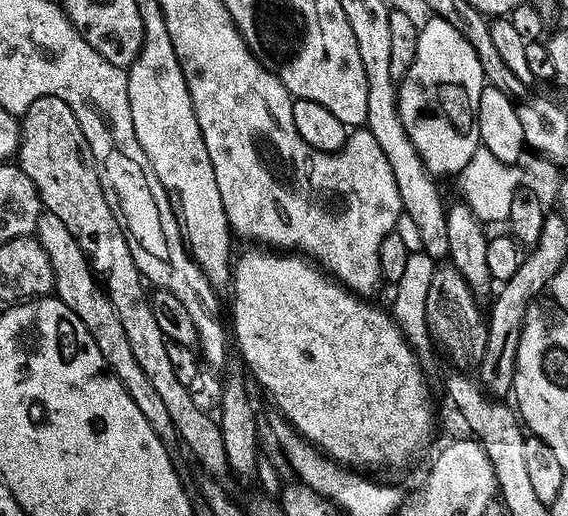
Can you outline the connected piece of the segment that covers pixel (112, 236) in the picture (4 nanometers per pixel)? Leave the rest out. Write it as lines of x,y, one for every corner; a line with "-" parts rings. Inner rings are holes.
40,97
32,101
26,114
21,116
20,126
22,141
18,144
17,166
28,173
36,185
45,210
68,225
68,233
76,237
80,249
84,249
89,257
95,275
105,287
120,317
120,325
124,325
124,333
132,344
132,357
136,357
140,369
144,369
144,377
148,377
152,389
156,389
156,394
164,401
177,438
186,442
187,449
194,454
195,461
203,467
201,470
205,474
222,477
222,474
227,474
228,464
221,426
215,420
213,423
198,408
197,401
190,396
191,388
176,377
176,369
172,369
172,361
168,361
166,334
160,325
156,325
156,313
152,313
150,308
148,291
142,288
143,277
136,261
132,261
126,232
122,230
121,222
104,190
99,168
76,113
67,103
60,101
60,97

